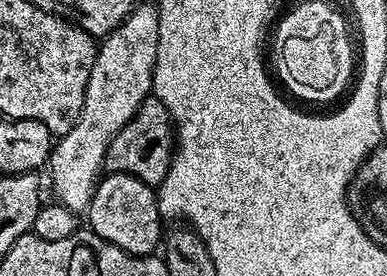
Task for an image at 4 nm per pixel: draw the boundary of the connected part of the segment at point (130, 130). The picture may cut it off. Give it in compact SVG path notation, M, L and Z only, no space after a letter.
M152 96L143 101L133 120L129 120L129 124L125 124L121 132L117 132L113 144L109 144L105 166L108 171L132 174L146 186L158 188L161 180L165 180L165 172L169 172L176 145L175 123L171 121L165 104Z

